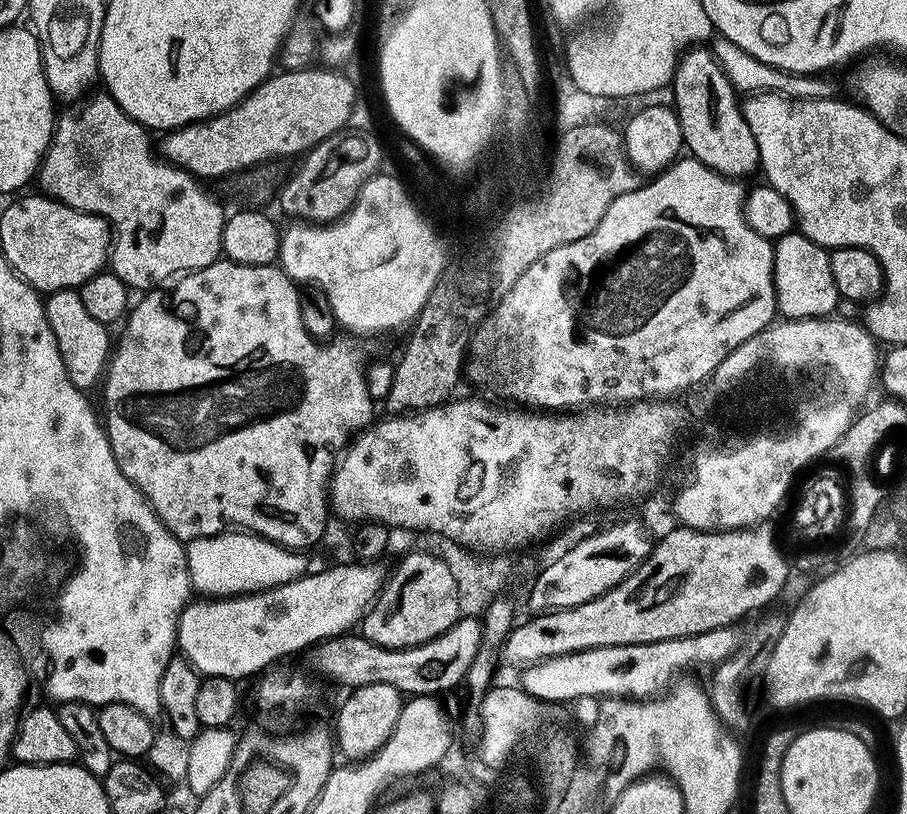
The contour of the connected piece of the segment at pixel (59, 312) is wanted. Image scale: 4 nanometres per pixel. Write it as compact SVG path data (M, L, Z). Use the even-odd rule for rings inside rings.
M75 289L51 293L44 302L44 316L54 331L63 365L66 366L66 372L73 384L81 390L88 390L95 382L97 385L105 371L112 348L107 325L98 322L87 313L86 306L82 305L79 293Z

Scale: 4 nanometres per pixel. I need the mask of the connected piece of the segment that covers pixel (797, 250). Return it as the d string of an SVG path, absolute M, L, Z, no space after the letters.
M793 230L774 244L774 290L776 311L786 320L828 318L833 315L836 303L841 303L838 286L834 286L834 273L830 270L829 249Z

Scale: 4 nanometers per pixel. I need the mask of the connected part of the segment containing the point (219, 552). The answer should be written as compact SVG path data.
M239 530L220 532L217 536L190 540L186 544L186 562L188 563L190 582L193 589L204 598L247 596L249 592L265 592L268 588L282 586L286 582L305 575L304 556L303 551L284 548L281 544L275 544L261 536L254 536L250 532Z

